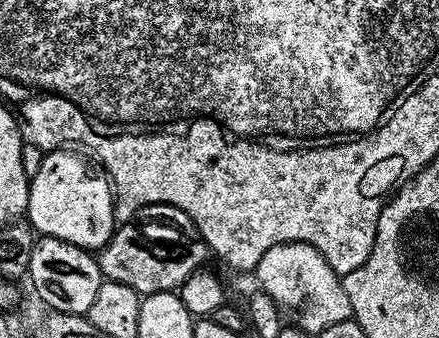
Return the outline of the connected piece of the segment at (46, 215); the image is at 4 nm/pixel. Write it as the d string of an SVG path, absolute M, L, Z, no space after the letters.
M60 147L48 152L44 156L37 175L30 177L31 190L29 191L25 217L36 234L56 237L65 243L76 245L78 249L98 251L112 237L117 228L115 219L117 198L110 180L94 164L91 166L89 162L82 161L77 154L70 153L69 150L70 148Z

